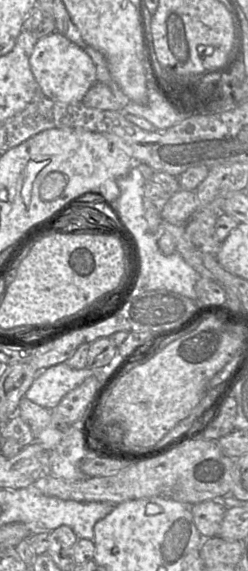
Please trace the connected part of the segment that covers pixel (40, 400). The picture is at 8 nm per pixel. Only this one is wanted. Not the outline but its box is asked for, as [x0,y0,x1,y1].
[25,362,111,409]

